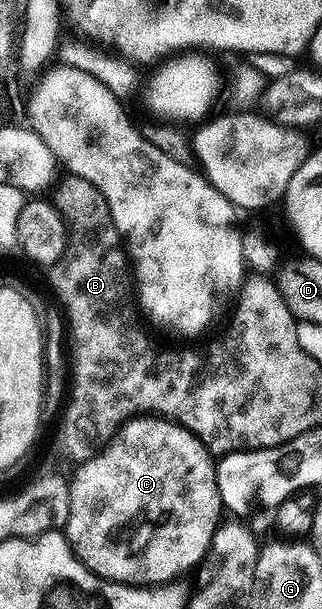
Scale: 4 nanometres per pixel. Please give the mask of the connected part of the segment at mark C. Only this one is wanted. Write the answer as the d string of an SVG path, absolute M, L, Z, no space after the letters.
M135 416L127 419L114 433L114 437L98 453L93 454L87 462L77 463L75 470L78 471L75 472L74 478L72 474L69 479L70 507L68 508L68 520L64 527L64 533L72 552L93 574L107 578L110 582L123 582L129 586L161 586L164 582L179 579L182 576L180 574L201 560L206 549L208 551L211 549L214 533L224 518L222 497L216 488L215 465L215 459L206 449L206 445L191 430L185 430L178 422L161 416Z

